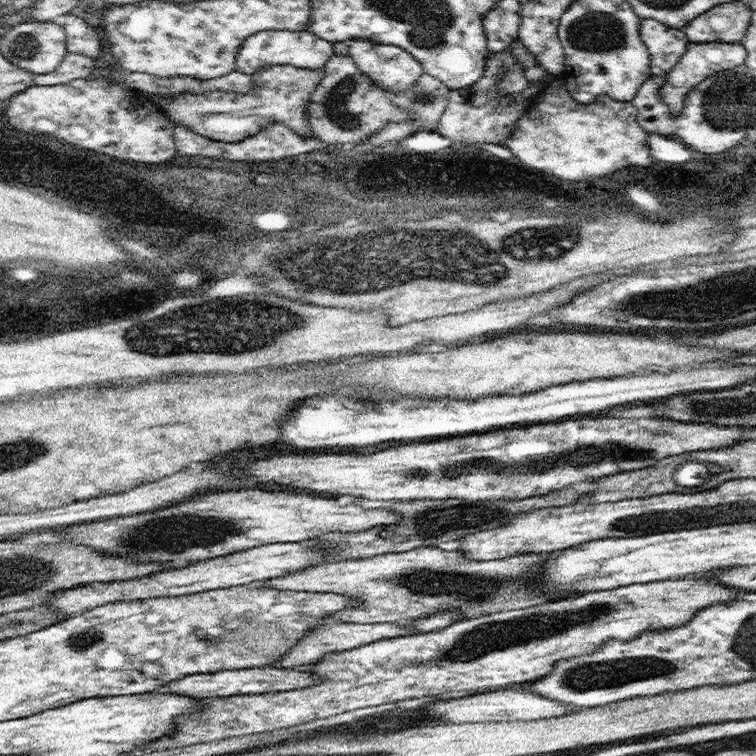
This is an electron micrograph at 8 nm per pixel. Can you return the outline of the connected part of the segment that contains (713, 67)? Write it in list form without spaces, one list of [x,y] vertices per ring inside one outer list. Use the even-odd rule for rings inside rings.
[[[689,42],[686,52],[667,74],[665,83],[661,86],[659,93],[663,98],[662,102],[667,104],[673,115],[677,115],[684,104],[685,96],[699,82],[706,77],[720,72],[737,71],[747,59],[746,43],[693,43]]]

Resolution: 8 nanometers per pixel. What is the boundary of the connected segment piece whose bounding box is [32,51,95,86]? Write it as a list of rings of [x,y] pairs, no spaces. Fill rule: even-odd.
[[[67,52],[64,60],[54,72],[46,74],[32,74],[34,84],[39,86],[51,86],[68,84],[77,78],[88,78],[94,72],[94,59],[77,52]]]

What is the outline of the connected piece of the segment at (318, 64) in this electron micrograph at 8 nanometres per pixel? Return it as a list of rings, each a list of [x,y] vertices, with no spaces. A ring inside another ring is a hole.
[[[308,30],[258,31],[256,34],[249,36],[240,47],[235,69],[247,75],[253,75],[260,69],[272,65],[294,65],[298,68],[318,70],[324,68],[328,60],[334,55],[333,42],[322,40]]]

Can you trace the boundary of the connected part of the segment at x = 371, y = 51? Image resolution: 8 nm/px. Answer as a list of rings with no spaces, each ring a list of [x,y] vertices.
[[[350,39],[349,55],[357,67],[385,91],[406,90],[417,83],[423,66],[403,48],[374,43],[370,39]]]

